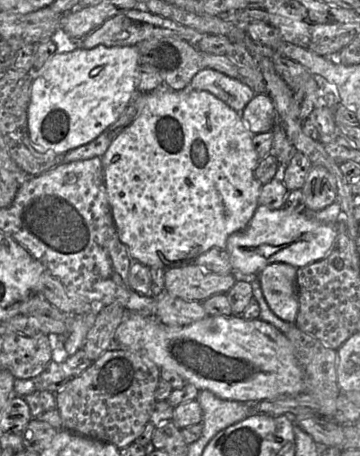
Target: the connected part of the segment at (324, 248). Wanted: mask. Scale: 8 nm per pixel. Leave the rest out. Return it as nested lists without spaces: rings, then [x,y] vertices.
[[[259,205],[249,223],[228,237],[226,251],[233,272],[251,279],[273,263],[287,263],[299,269],[322,260],[332,249],[337,235],[338,223],[323,223],[286,207],[270,209]]]

